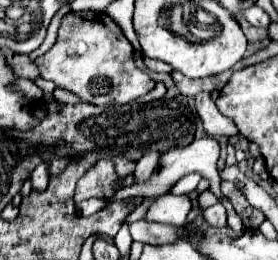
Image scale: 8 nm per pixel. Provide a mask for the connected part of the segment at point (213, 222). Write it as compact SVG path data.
M217 202L215 206L203 210L203 218L205 218L205 222L207 222L209 226L213 226L213 228L223 228L223 226L227 226L225 208L223 208L223 204L219 204L219 202Z

